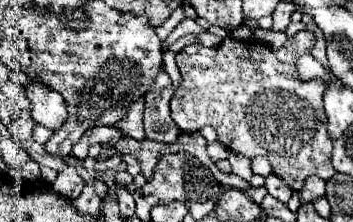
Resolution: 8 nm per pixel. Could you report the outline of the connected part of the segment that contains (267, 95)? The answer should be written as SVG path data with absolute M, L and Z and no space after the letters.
M301 30L287 38L285 46L279 50L273 50L261 42L237 42L233 38L225 38L223 44L215 48L205 48L203 44L183 48L175 56L183 82L171 96L171 118L181 128L181 132L197 132L209 124L217 130L219 142L229 150L249 158L267 156L271 160L273 174L283 178L285 184L293 190L301 190L309 174L317 174L323 180L329 180L335 170L331 164L333 140L327 134L327 116L323 110L323 94L327 88L321 78L313 78L309 82L301 80L295 66L297 58L313 50L313 46L315 34Z

